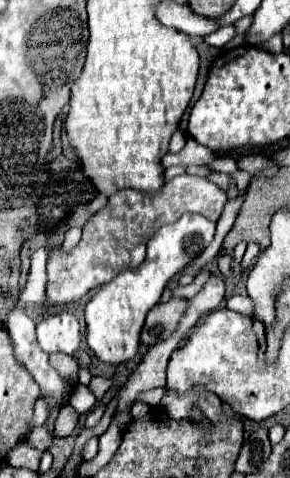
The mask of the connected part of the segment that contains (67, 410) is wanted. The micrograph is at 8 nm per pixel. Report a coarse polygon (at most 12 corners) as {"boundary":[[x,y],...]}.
{"boundary":[[66,396],[60,406],[53,434],[69,436],[78,420],[78,414]]}

